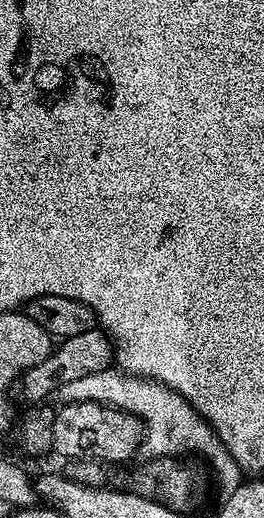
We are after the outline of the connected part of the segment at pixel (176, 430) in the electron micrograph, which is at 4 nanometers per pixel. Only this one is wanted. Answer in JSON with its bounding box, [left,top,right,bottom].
[57,368,243,499]

